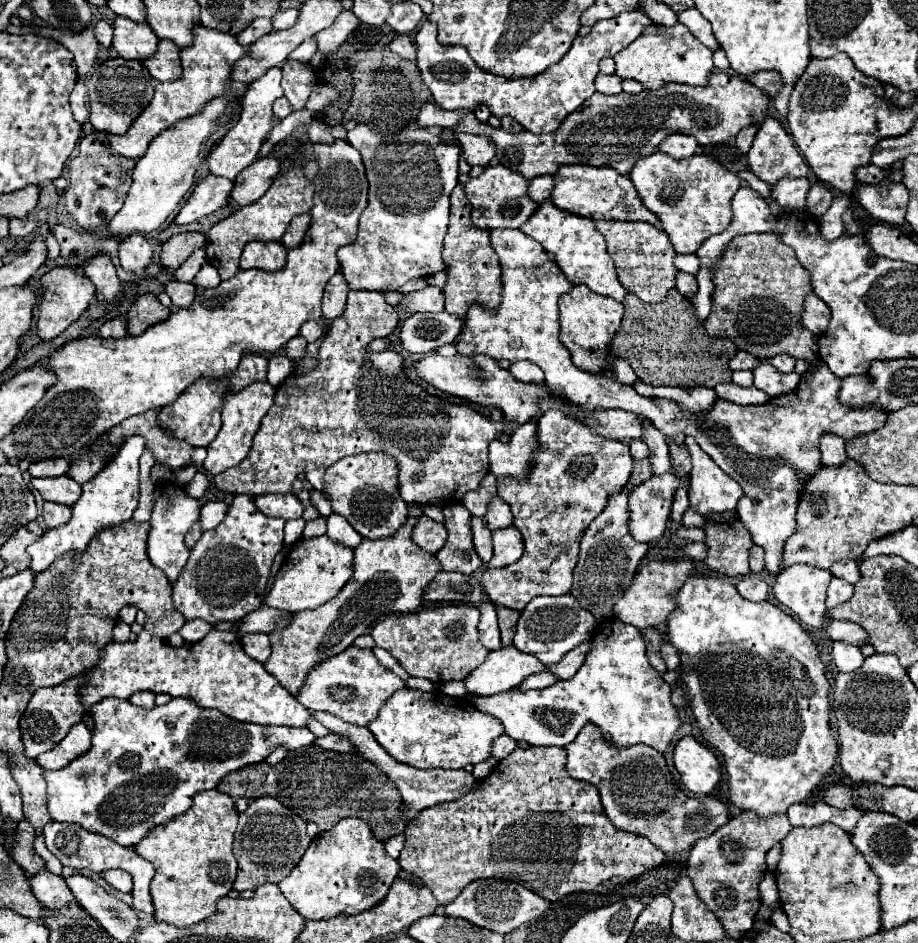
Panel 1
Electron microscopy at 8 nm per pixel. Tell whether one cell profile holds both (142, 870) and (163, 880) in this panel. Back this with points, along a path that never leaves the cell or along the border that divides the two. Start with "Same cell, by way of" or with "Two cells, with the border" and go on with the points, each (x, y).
Two cells, with the border (133, 848), (142, 859), (152, 863), (155, 869), (155, 875), (149, 888), (154, 906), (154, 914)

